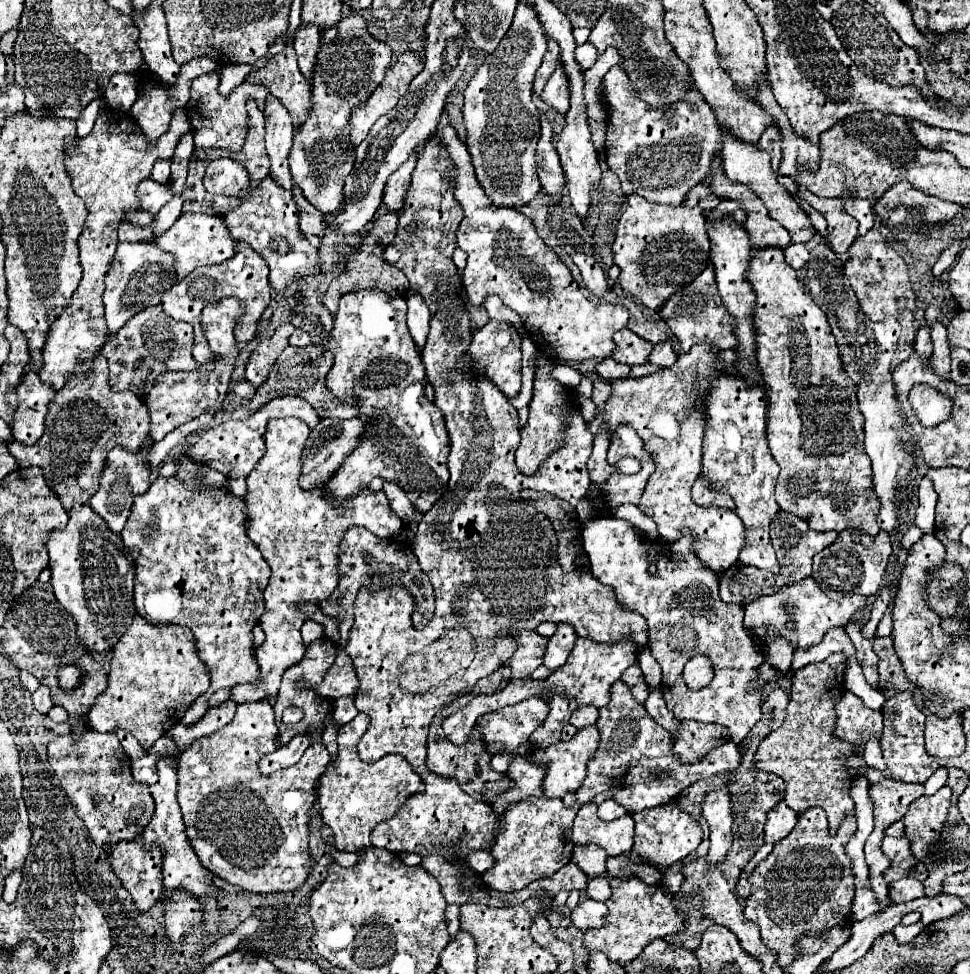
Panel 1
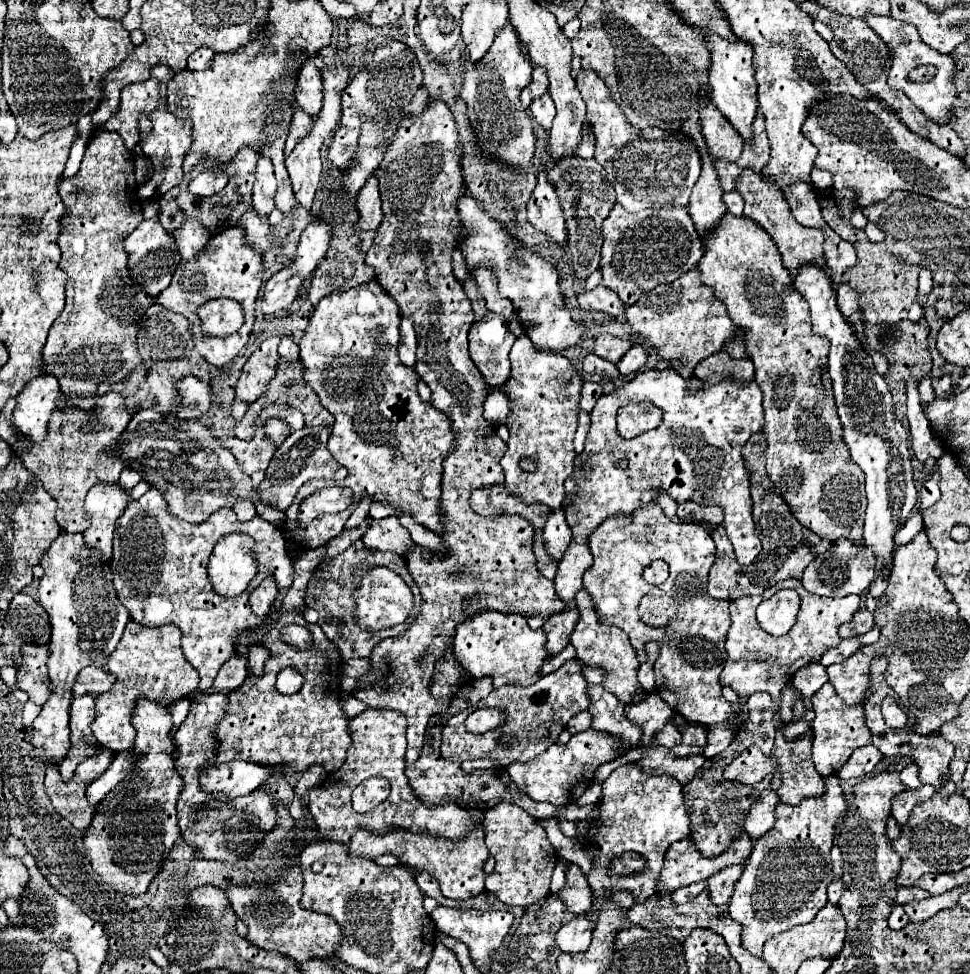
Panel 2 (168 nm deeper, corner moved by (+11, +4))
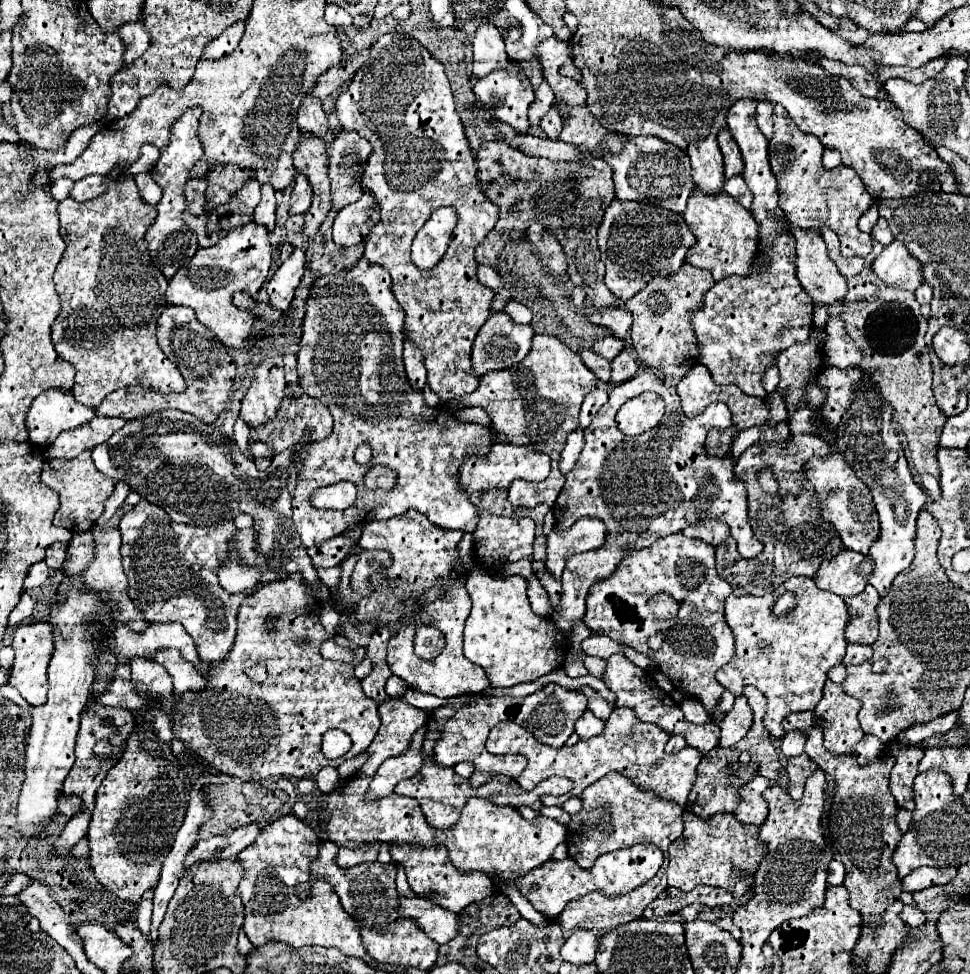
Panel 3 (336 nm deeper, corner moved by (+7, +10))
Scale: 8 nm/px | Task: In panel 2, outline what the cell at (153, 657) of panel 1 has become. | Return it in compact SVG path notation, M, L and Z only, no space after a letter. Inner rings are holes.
M128 621L124 635L108 659L108 671L116 675L114 687L96 699L96 719L92 731L102 747L108 747L114 753L128 751L134 745L134 727L132 711L138 697L148 697L160 701L164 707L170 707L174 701L184 699L198 687L196 669L184 659L180 651L180 629L174 625L162 627L144 627L136 621Z

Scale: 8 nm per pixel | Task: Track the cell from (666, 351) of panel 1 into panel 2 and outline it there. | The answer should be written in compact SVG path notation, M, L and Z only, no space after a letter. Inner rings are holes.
M634 345L622 359L620 359L620 363L616 363L616 367L618 367L618 371L620 371L620 375L622 377L630 377L630 375L634 375L636 371L640 371L642 367L644 367L644 363L646 363L646 349L642 347L642 345Z

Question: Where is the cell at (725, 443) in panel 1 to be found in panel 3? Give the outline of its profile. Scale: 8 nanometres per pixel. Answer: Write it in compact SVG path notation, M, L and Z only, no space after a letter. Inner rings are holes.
M644 371L610 389L608 403L600 407L590 427L584 429L584 449L574 469L566 473L566 483L553 509L555 524L560 527L570 528L580 517L594 515L608 529L602 547L582 555L572 555L566 561L562 573L562 597L552 613L552 623L560 633L570 635L574 623L584 619L590 585L616 569L622 559L624 545L642 549L660 537L682 531L682 527L688 521L696 521L696 517L722 517L728 523L730 535L738 543L738 553L744 559L754 559L764 549L764 543L758 541L748 523L746 487L734 477L736 463L732 453L708 455L704 447L712 429L726 431L732 427L732 413L724 403L710 403L704 413L688 417L682 411L676 389L668 387L652 371ZM644 391L654 391L666 399L666 413L652 431L628 437L618 431L614 415L620 405Z

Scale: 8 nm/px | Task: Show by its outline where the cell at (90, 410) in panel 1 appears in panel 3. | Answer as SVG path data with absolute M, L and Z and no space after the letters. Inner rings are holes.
M82 451L76 459L46 459L42 467L42 483L54 489L60 495L60 509L58 509L58 525L66 527L72 533L90 531L94 523L104 513L104 503L114 493L116 481L104 473L100 473L90 457L90 451Z

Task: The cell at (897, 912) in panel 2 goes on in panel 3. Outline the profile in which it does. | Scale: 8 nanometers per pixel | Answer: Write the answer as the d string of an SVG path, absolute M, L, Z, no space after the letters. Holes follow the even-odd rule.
M904 907L900 919L904 919L904 923L910 927L922 927L926 923L926 915L918 907Z

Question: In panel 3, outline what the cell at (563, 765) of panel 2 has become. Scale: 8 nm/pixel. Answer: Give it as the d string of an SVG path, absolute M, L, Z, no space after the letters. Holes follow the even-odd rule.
M616 707L612 711L610 719L606 721L602 733L598 733L590 739L580 739L572 747L564 745L564 747L556 749L556 747L544 745L532 735L532 731L528 727L514 723L514 721L500 721L496 727L492 727L492 731L488 735L486 749L490 753L522 753L528 757L526 769L516 779L518 785L526 791L534 789L540 781L544 781L552 775L566 777L566 779L574 781L572 791L568 791L566 795L540 797L540 801L544 805L564 805L570 797L578 797L588 785L592 785L594 781L598 781L606 773L618 771L618 773L624 773L626 777L630 777L634 781L634 785L644 787L644 789L652 789L656 795L664 795L666 799L678 801L684 807L686 797L694 785L696 767L702 759L702 753L698 749L692 749L686 745L678 753L666 755L664 745L668 743L668 739L670 739L670 735L664 729L660 729L656 723L640 721L636 717L634 709Z

